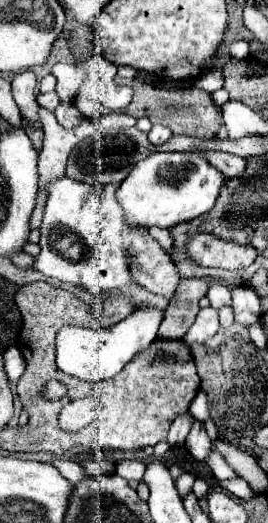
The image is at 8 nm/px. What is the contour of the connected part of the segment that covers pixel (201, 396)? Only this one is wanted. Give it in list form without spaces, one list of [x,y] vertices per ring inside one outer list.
[[[199,391],[189,407],[190,413],[199,421],[204,424],[204,427],[210,436],[210,439],[216,438],[217,432],[214,422],[210,418],[208,401],[204,392]]]

